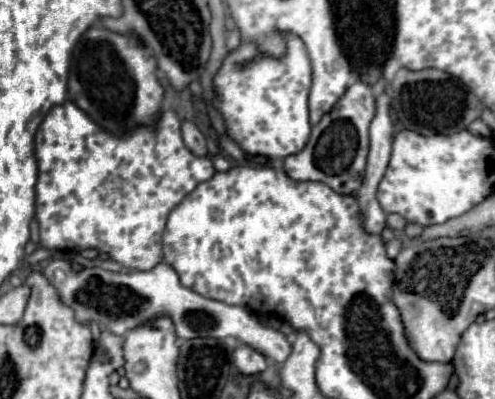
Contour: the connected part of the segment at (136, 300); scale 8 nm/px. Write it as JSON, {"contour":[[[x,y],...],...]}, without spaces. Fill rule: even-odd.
{"contour":[[[52,259],[44,267],[44,277],[56,287],[60,301],[74,311],[76,321],[82,325],[90,325],[94,321],[100,329],[124,335],[130,329],[144,325],[144,321],[170,317],[180,339],[234,337],[238,343],[252,345],[252,349],[276,363],[284,363],[292,351],[288,337],[276,329],[260,325],[250,309],[214,301],[182,287],[178,273],[168,263],[160,263],[150,271],[106,271],[102,267],[84,267],[82,271],[74,271],[66,259]]]}

